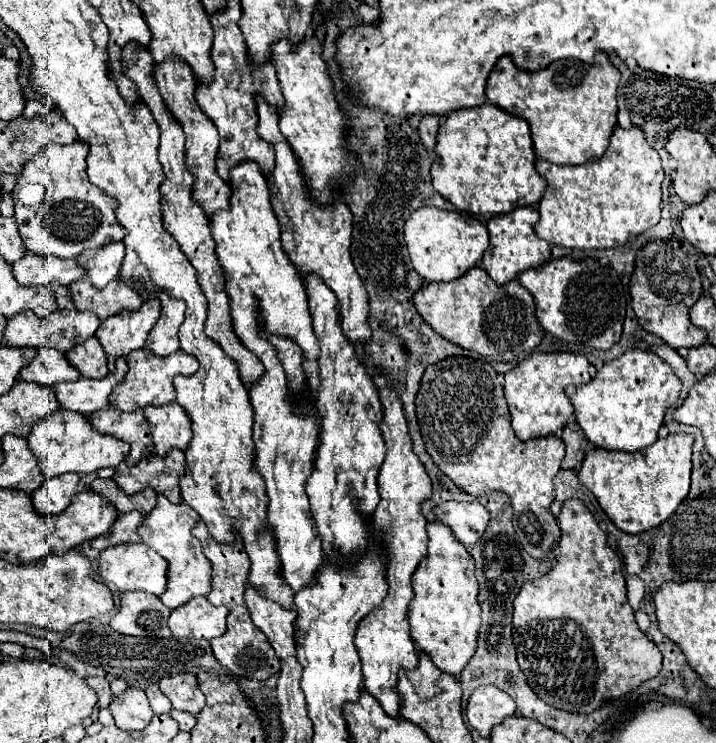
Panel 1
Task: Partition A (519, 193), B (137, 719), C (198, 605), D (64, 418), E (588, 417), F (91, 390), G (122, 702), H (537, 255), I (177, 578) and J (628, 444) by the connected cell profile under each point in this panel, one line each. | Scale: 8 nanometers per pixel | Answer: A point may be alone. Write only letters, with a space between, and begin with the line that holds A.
A
B G
C
D
E J
F
H
I

